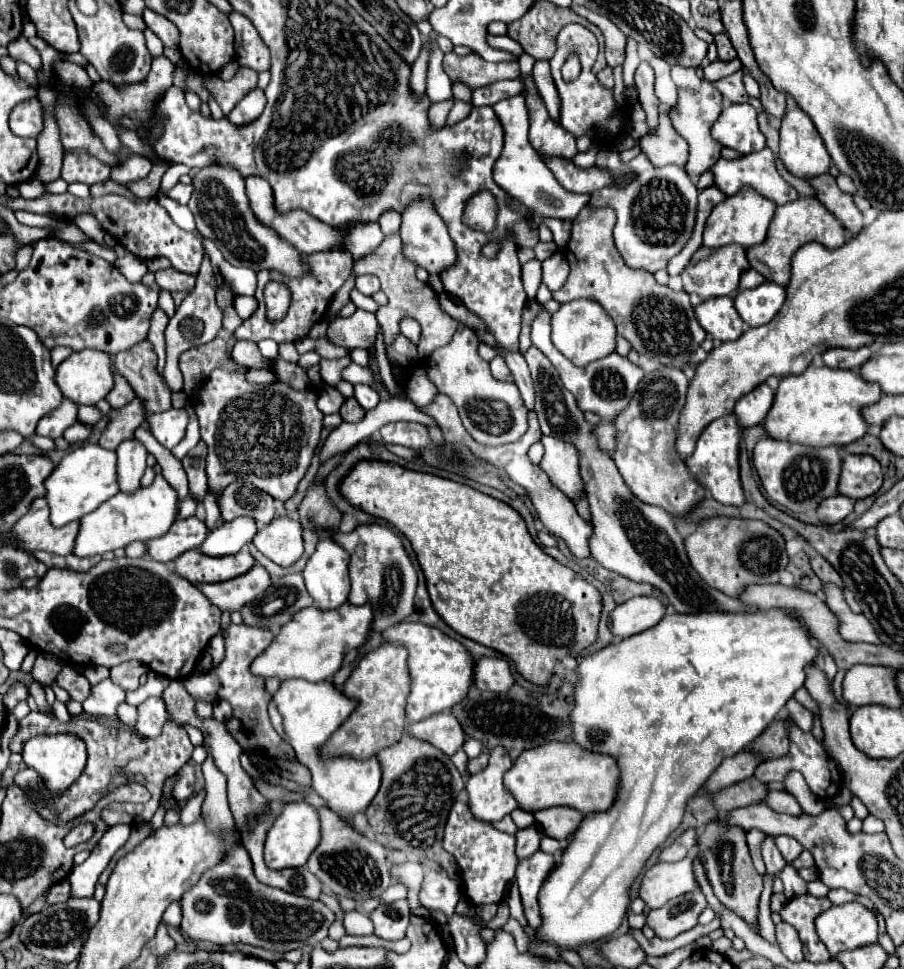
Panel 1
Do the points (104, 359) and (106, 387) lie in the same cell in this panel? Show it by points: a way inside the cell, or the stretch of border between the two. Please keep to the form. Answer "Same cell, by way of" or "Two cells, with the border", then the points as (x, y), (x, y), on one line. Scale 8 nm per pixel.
Same cell, by way of (104, 373)

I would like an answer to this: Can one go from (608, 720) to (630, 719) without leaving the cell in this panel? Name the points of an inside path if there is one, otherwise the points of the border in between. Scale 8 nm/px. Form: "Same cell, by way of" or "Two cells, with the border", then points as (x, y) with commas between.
Same cell, by way of (619, 717)

